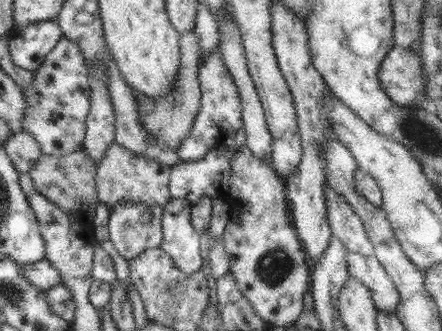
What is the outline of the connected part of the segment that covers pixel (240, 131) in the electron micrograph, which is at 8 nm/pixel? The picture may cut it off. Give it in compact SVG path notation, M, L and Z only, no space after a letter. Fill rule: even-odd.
M219 45L211 50L211 54L201 59L198 69L198 80L202 96L200 110L197 113L189 135L183 139L176 152L183 162L203 159L203 156L215 146L224 146L239 151L246 143L246 135L242 120L242 105L235 82L225 67Z

